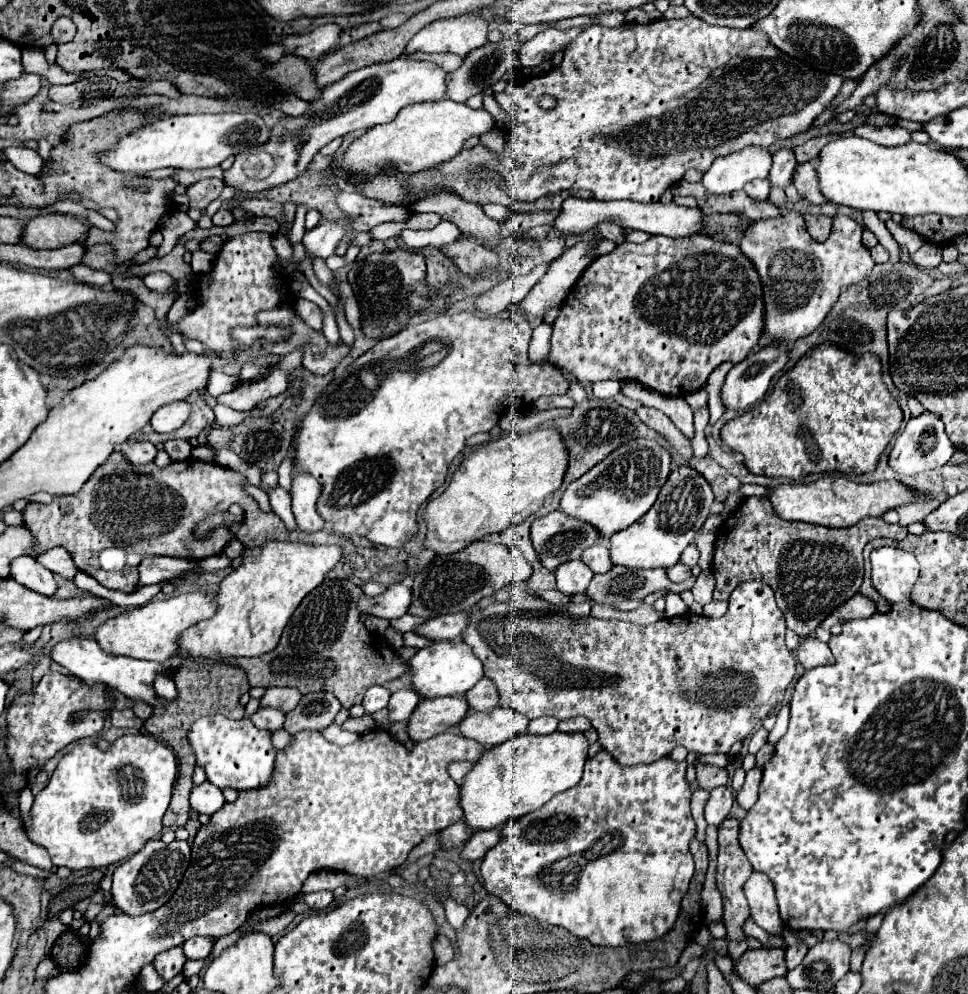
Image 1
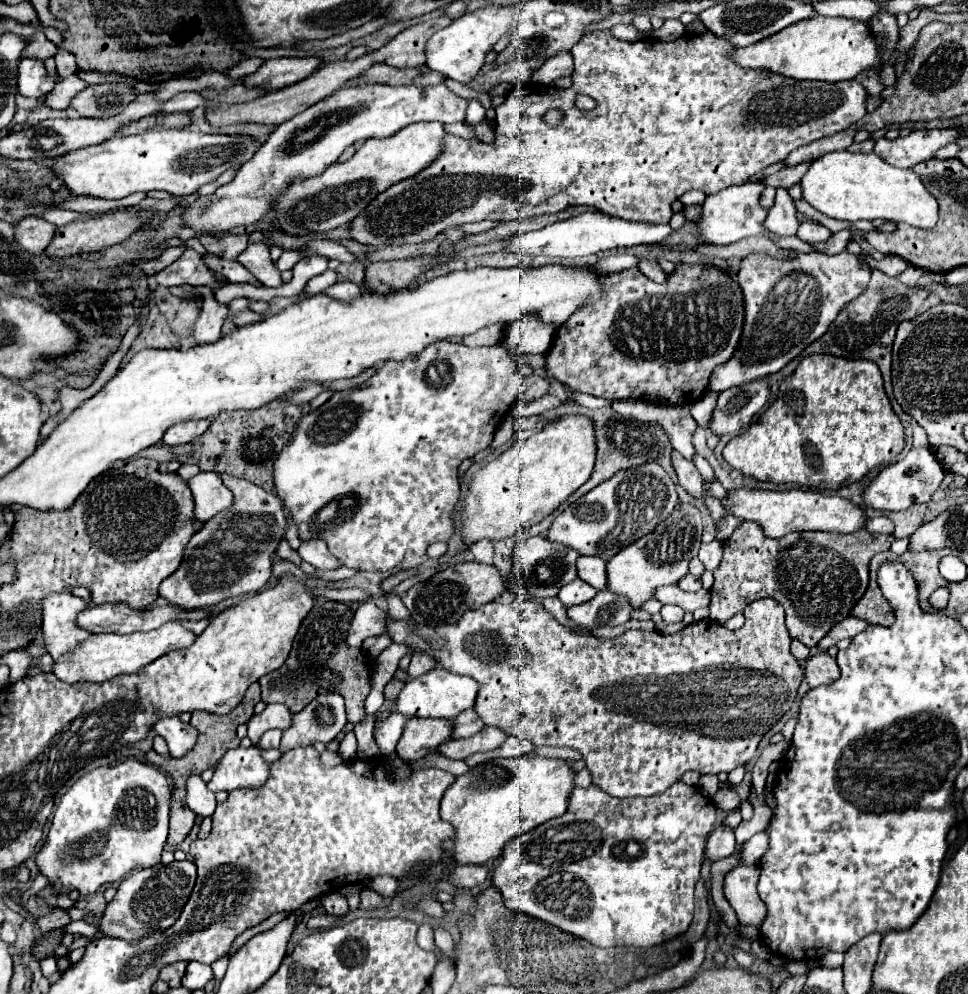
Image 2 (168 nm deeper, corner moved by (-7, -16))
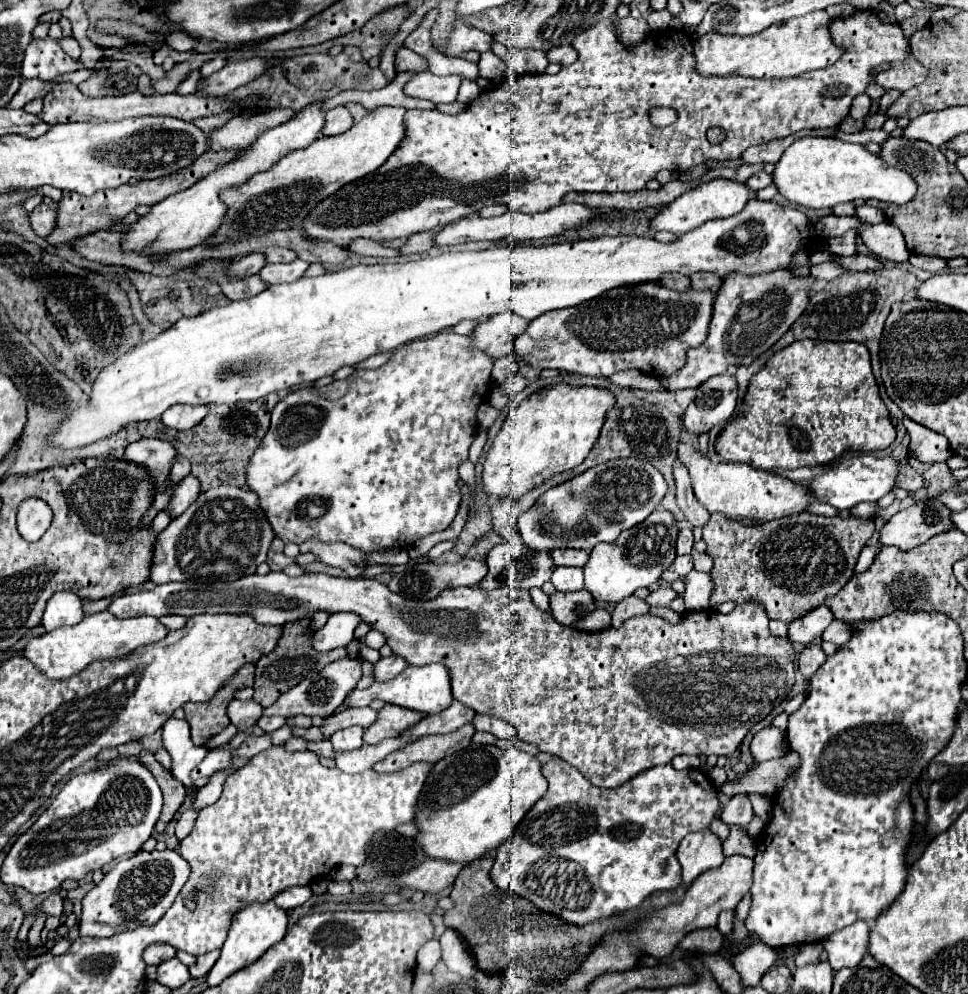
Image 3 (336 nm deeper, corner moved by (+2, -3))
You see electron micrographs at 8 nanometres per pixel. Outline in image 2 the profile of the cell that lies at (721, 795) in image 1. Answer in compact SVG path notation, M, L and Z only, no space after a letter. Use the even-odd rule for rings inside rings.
M720 824L708 836L708 842L706 842L706 848L704 848L704 860L716 862L716 860L728 858L730 854L734 854L734 850L736 850L734 832L728 826Z

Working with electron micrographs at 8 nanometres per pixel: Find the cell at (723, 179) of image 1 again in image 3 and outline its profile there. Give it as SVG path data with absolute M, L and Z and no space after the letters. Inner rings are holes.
M711 179L707 183L697 185L695 189L689 189L679 199L669 203L651 221L651 229L653 231L669 231L669 233L675 233L675 235L683 235L687 231L693 231L695 227L701 227L705 221L719 219L719 217L731 217L731 215L739 213L747 205L749 197L751 197L751 191L747 189L745 183L731 181L731 179Z

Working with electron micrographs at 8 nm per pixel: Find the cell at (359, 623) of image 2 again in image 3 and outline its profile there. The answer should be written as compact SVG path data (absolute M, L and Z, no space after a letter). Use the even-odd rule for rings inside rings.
M335 613L329 617L323 629L319 629L313 637L313 647L317 651L331 651L337 647L347 647L355 627L361 623L361 619L353 613Z

